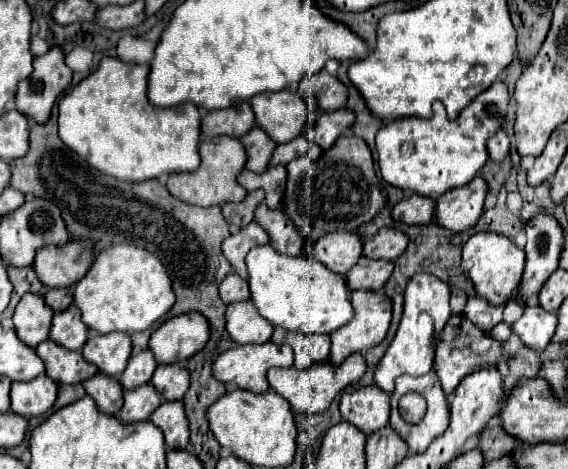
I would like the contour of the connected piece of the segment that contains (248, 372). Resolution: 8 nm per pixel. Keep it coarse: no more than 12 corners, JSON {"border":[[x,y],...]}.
{"border":[[237,345],[213,363],[213,375],[265,393],[267,371],[293,363],[291,345]]}

